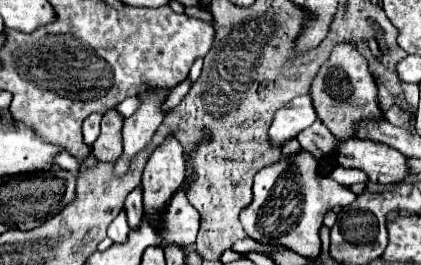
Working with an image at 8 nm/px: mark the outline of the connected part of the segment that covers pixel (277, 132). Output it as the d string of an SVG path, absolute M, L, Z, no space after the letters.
M297 96L275 114L275 120L269 128L269 136L277 146L281 146L285 140L295 138L303 128L309 128L315 120L317 116L315 108L311 106L311 96Z

